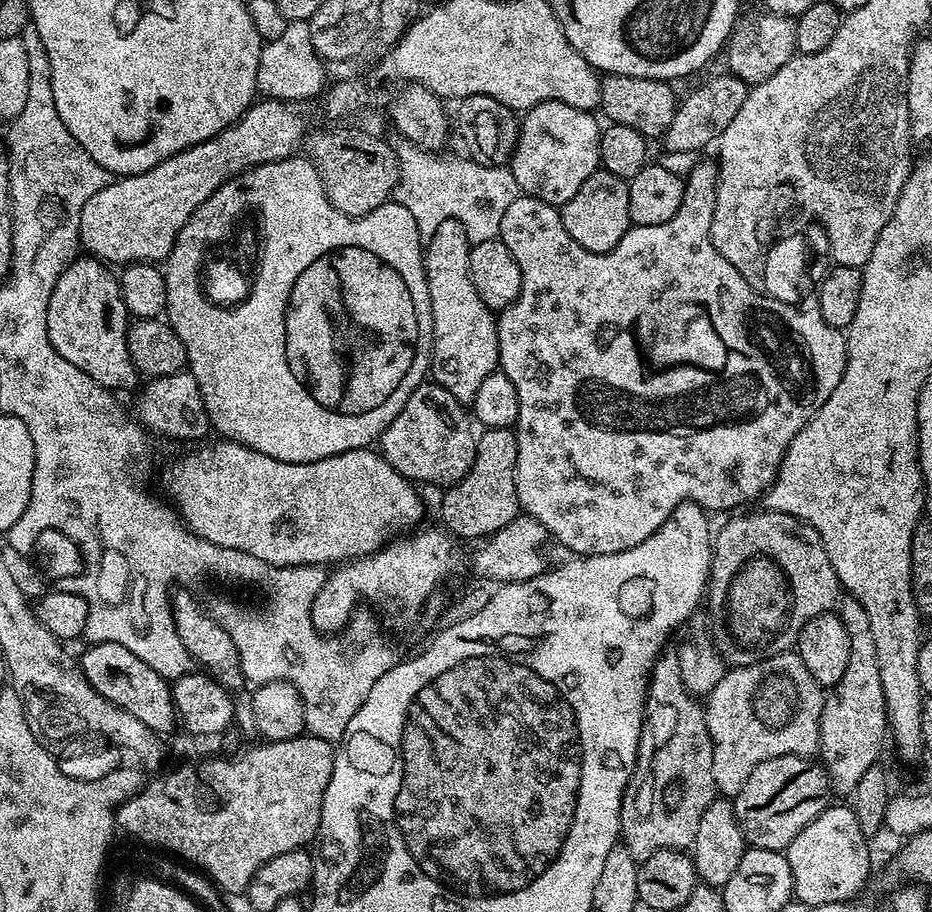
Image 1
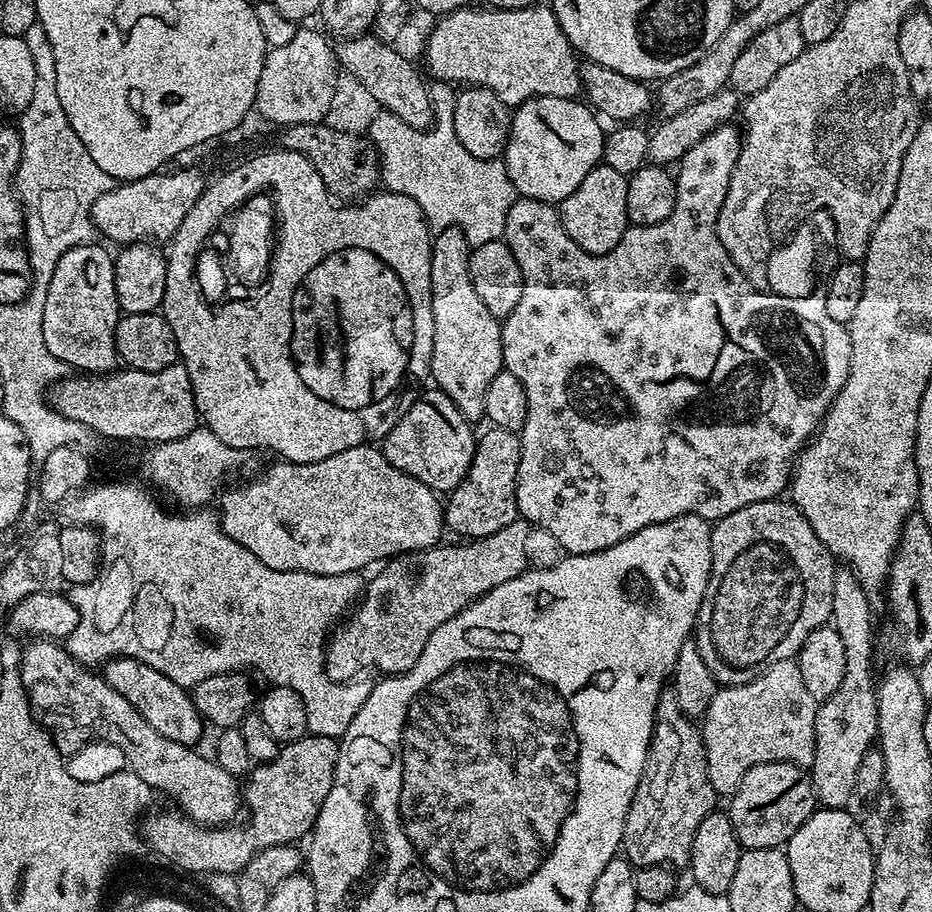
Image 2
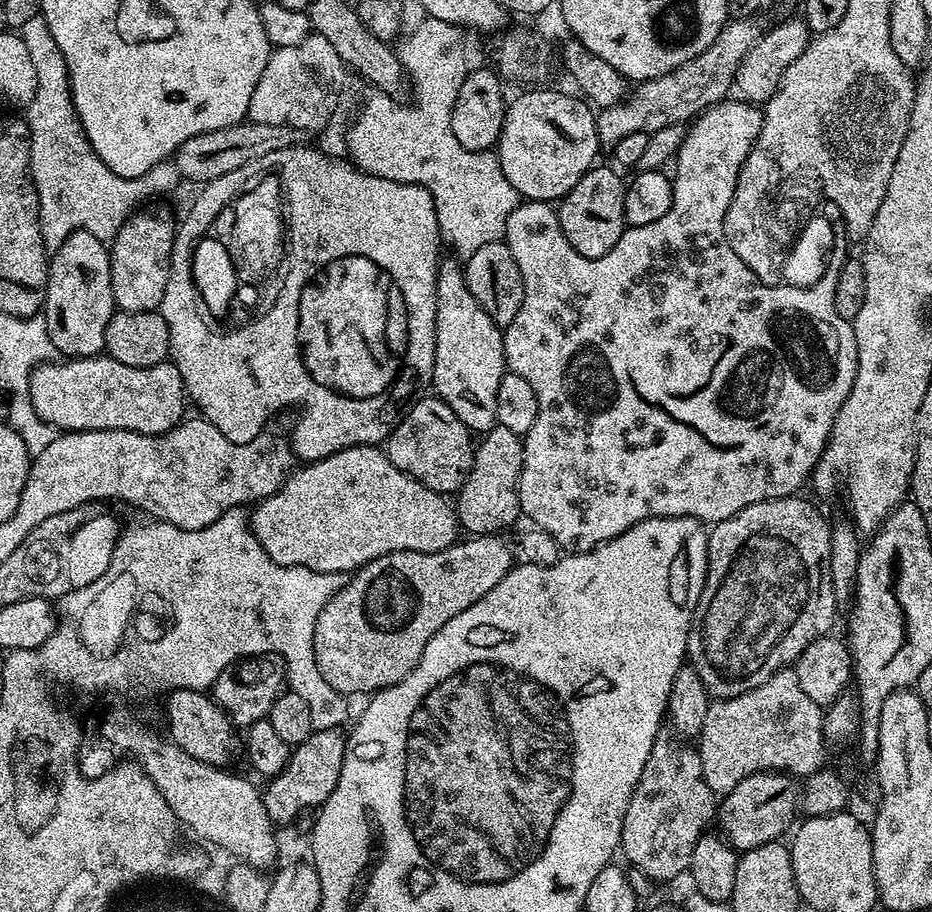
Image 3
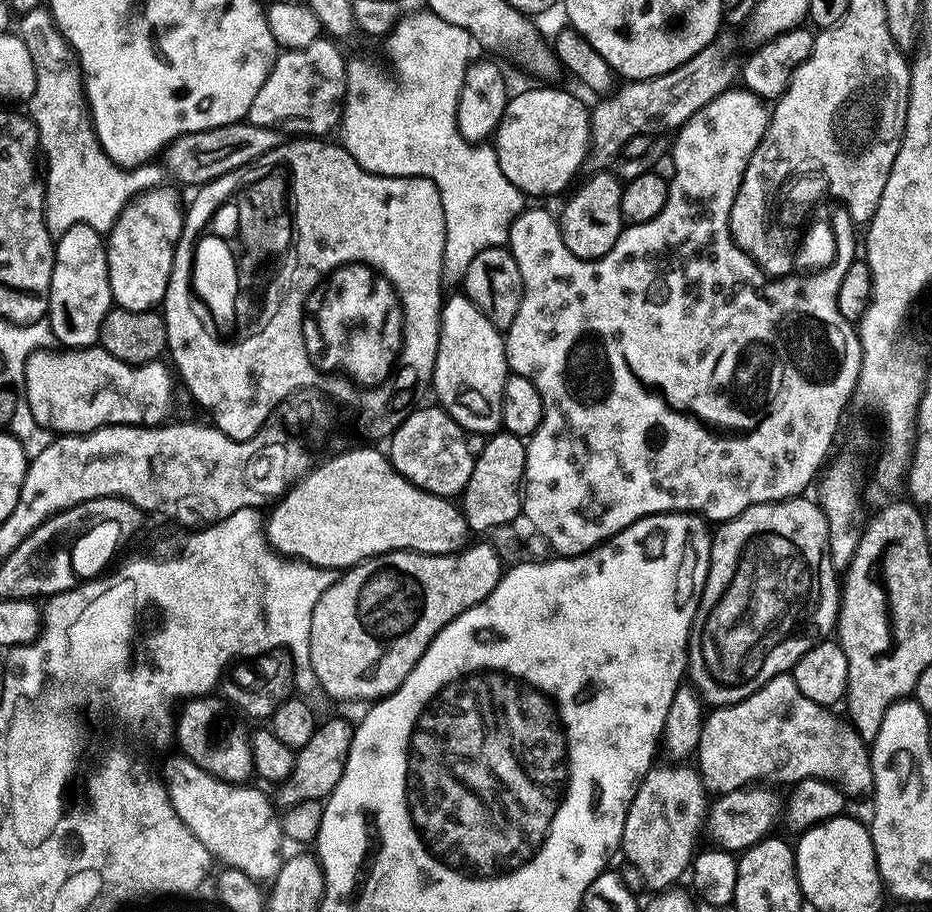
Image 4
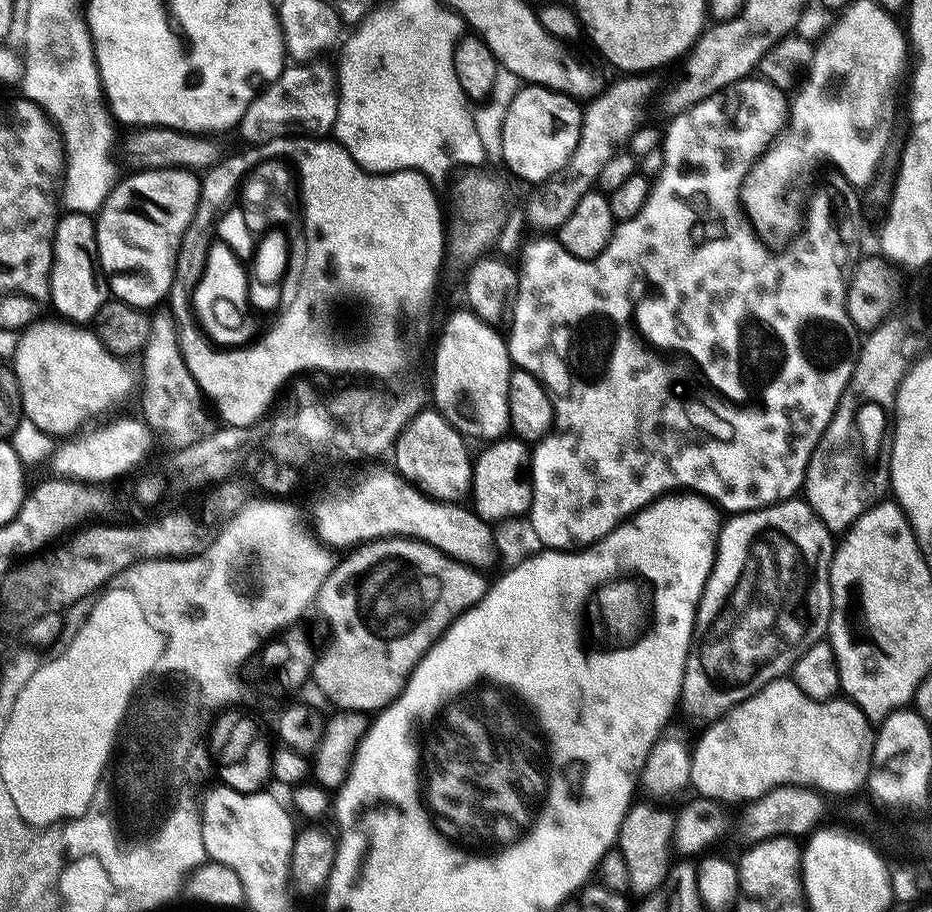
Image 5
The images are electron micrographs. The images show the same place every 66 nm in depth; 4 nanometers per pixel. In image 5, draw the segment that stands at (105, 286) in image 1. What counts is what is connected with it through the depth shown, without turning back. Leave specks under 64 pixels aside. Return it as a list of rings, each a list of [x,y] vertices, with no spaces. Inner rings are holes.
[[[65,211],[57,219],[54,246],[52,247],[52,277],[50,278],[50,304],[56,307],[55,315],[76,326],[88,326],[93,323],[98,310],[106,299],[106,288],[98,271],[96,258],[96,226],[93,217],[87,212]]]

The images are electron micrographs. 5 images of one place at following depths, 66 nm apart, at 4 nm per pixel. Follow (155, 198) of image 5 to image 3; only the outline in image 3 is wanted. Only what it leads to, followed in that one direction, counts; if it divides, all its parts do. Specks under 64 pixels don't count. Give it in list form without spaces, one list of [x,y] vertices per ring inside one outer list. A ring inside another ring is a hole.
[[[152,212],[129,215],[119,225],[116,241],[110,244],[112,258],[112,299],[117,309],[126,312],[151,312],[159,309],[166,290],[170,270],[172,243],[176,237],[176,224]]]

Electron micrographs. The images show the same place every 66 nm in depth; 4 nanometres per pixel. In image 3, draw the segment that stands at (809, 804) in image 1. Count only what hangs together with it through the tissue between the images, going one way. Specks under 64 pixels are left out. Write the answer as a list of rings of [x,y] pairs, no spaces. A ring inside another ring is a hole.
[[[756,772],[742,778],[733,792],[723,793],[718,804],[719,831],[729,844],[741,853],[763,844],[774,844],[788,827],[793,827],[792,819],[798,816],[801,785],[793,777],[782,772]]]

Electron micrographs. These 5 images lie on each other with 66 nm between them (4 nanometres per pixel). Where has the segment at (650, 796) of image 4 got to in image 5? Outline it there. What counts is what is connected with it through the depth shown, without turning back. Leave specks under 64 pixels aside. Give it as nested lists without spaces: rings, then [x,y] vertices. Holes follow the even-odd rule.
[[[633,803],[620,827],[618,851],[629,871],[629,889],[639,894],[656,891],[672,871],[674,863],[674,841],[676,816],[656,804]]]

